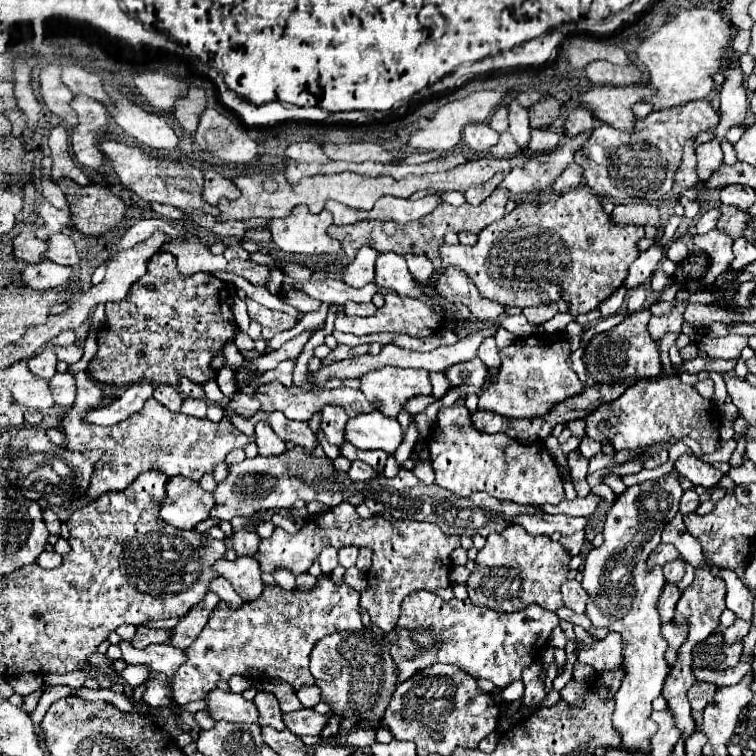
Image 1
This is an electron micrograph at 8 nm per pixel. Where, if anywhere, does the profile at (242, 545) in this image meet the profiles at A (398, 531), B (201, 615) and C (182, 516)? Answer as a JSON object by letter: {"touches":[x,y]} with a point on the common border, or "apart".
{"A":{"touches":[258,546]},"B":"apart","C":"apart"}

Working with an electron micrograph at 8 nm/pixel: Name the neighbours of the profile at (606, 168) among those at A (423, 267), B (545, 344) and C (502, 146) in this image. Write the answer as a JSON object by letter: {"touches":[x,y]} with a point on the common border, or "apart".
{"A":"apart","B":"apart","C":"apart"}

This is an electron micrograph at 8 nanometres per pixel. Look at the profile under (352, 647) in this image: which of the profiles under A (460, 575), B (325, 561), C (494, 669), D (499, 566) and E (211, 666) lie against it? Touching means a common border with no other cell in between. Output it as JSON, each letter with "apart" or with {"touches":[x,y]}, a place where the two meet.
{"A":"apart","B":"apart","C":{"touches":[394,663]},"D":"apart","E":{"touches":[322,638]}}

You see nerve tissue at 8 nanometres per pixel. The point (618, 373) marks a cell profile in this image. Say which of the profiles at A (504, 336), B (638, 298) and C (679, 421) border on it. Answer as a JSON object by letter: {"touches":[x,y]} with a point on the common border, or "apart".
{"A":"apart","B":{"touches":[637,310]},"C":{"touches":[648,378]}}

